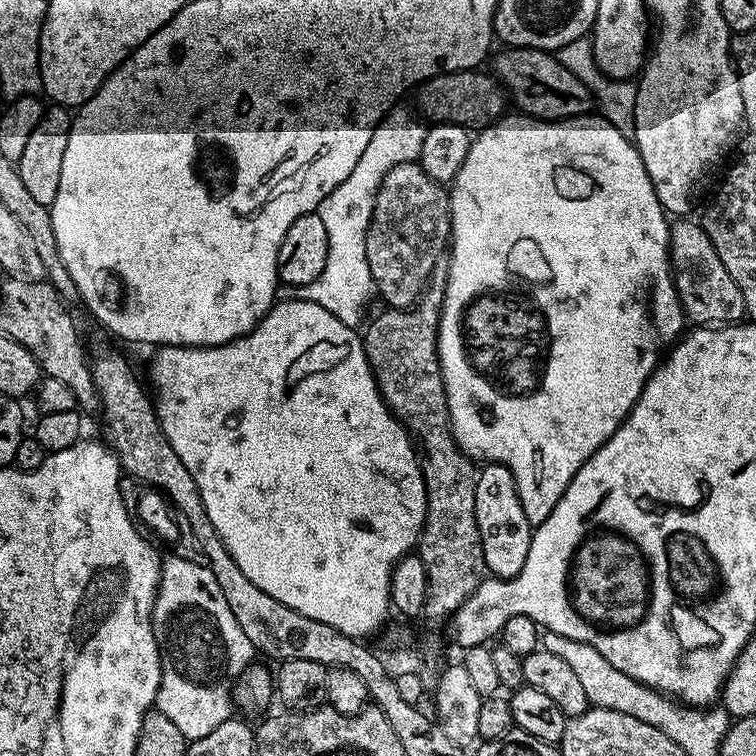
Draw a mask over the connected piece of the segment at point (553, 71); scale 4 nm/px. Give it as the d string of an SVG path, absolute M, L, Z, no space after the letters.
M543 48L503 49L496 56L494 75L504 85L507 95L521 108L521 113L542 120L575 120L593 111L592 92L551 51Z

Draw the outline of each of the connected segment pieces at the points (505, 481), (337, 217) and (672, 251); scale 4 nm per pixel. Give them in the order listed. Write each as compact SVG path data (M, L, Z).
M485 463L479 469L474 490L474 510L478 518L478 534L482 538L485 569L493 577L510 580L526 566L534 525L526 518L514 482L514 474L504 464Z
M404 106L393 108L374 130L366 150L362 150L362 158L358 158L358 166L350 170L350 178L339 184L321 202L318 209L318 215L326 226L328 239L326 266L322 274L314 278L314 282L300 287L298 296L301 300L309 300L322 306L322 310L330 310L330 314L334 314L338 322L351 328L359 329L365 323L364 311L367 310L372 296L374 300L372 275L366 262L366 230L372 221L374 202L382 186L382 178L386 178L386 174L390 174L394 166L420 159L422 138L426 128L415 115L413 116L404 109Z
M680 218L668 229L668 259L672 261L672 274L676 281L676 292L684 315L696 326L723 326L729 322L745 319L742 290L730 278L714 242L710 242L708 231L695 219Z

